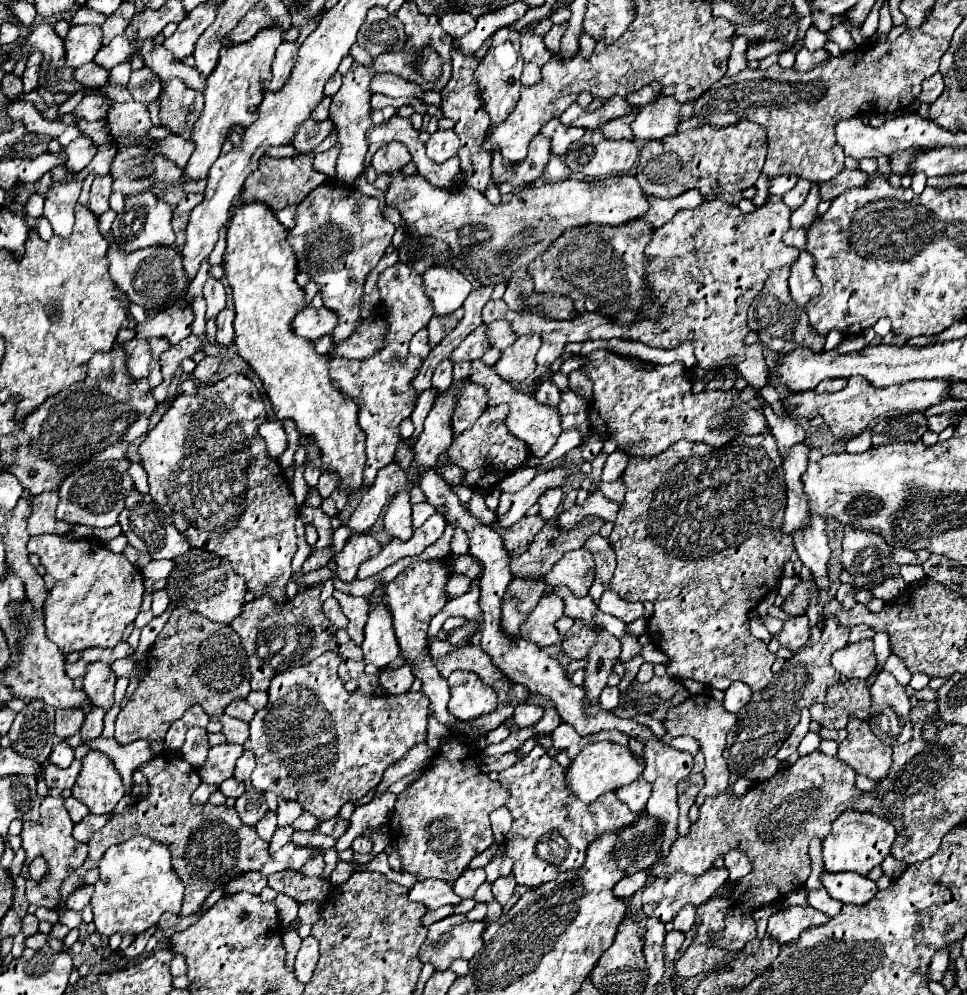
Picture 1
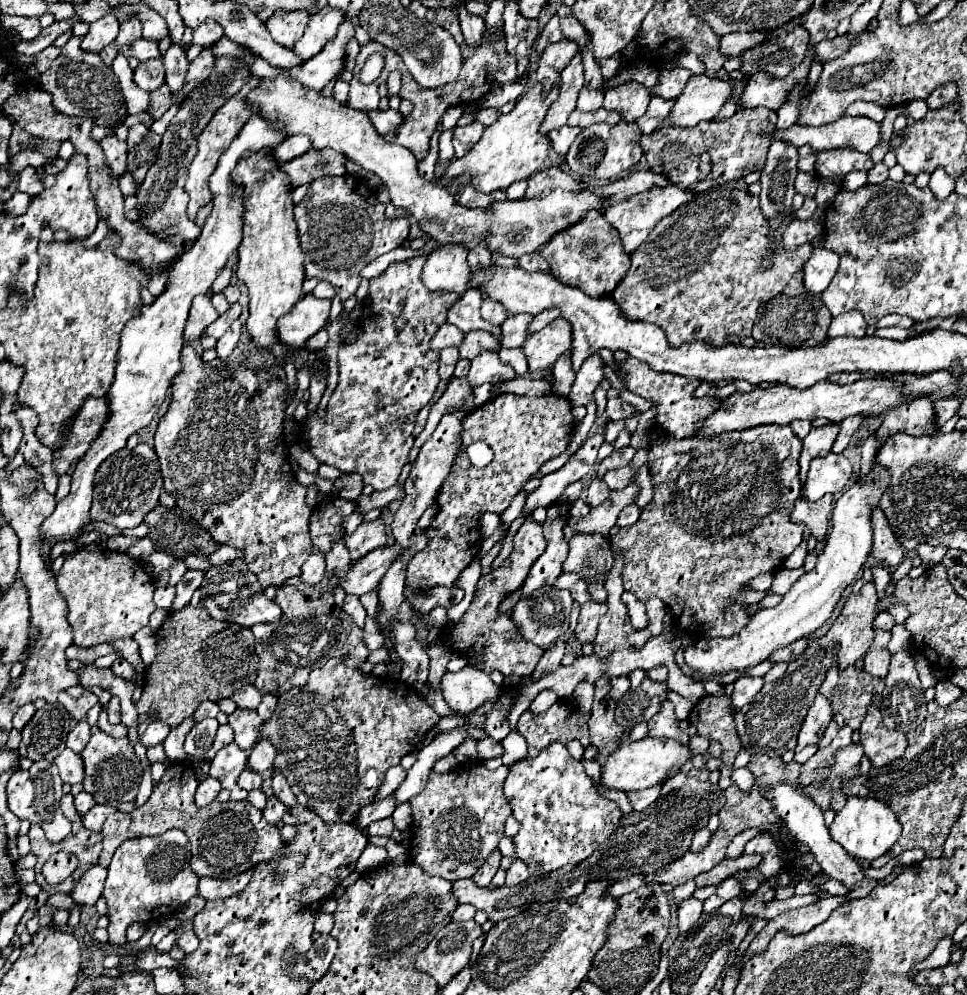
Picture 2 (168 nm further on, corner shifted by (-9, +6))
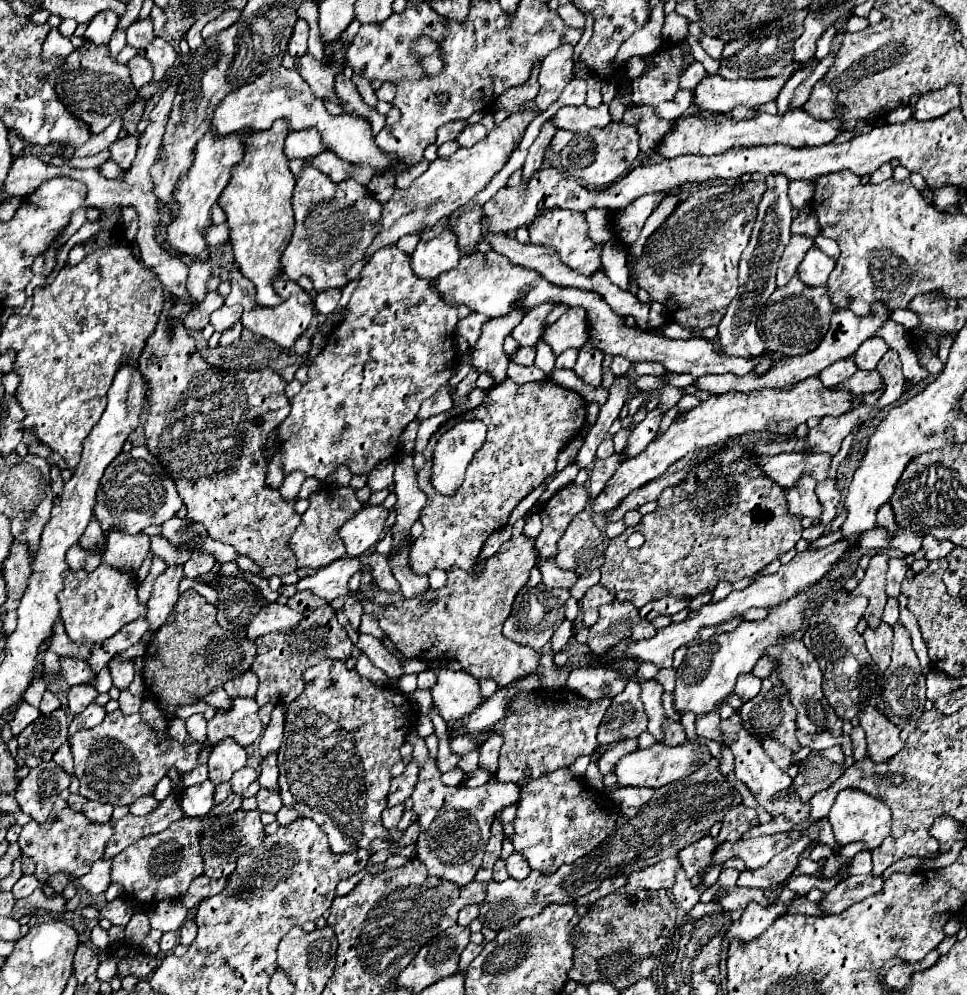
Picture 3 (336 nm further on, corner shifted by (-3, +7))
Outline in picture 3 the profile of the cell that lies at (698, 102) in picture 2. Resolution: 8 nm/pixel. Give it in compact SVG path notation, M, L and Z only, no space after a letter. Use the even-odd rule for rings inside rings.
M796 63L788 65L778 77L772 77L772 79L736 79L736 81L728 81L720 75L712 75L712 77L706 77L704 81L700 81L700 85L696 85L694 89L694 107L698 111L718 111L718 113L730 113L732 109L736 109L738 105L744 105L744 107L760 107L768 101L774 101L776 95L780 93L780 89L784 87L786 79L798 69Z

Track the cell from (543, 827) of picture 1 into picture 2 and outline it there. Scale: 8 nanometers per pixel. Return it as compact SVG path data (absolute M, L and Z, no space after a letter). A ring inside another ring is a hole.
M560 742L550 744L536 758L524 758L512 764L504 782L504 794L512 804L514 818L520 822L520 830L512 838L516 858L526 862L530 874L548 874L566 864L578 864L586 860L618 828L618 822L622 818L616 802L598 794L592 778L584 772L582 762L574 760L568 748Z

